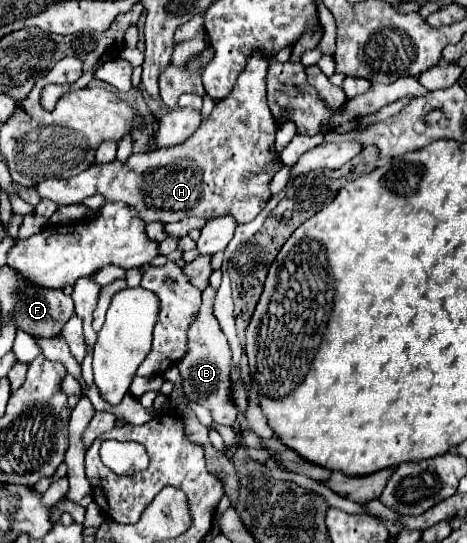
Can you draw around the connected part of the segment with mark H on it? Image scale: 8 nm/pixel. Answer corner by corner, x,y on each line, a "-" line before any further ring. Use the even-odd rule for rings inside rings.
259,54
251,56
251,60
247,62
247,68
239,76
233,92
213,108
211,116
183,144
177,144
177,146
171,146
165,150
133,154
127,162
113,160
109,164
91,166
73,178
51,178
51,180
45,180
45,182
33,186
33,190
41,198
49,198
59,206
61,204
77,204
93,194
103,194
107,200
121,200
125,204
131,204
133,208
137,208
139,216
143,216
145,222
161,220
167,224
167,222
177,222
177,220
183,220
189,216
205,216
207,220
211,220
211,218
223,216
223,214
235,216
235,220
239,224
251,222
265,208
267,200
271,198
269,184
271,184
271,178
275,176
275,172
279,172
279,168
281,168
281,164
273,164
275,152
271,152
271,148
275,144
277,128
275,128
271,110
269,110
267,98
265,98
265,76
267,76
267,58
263,58

